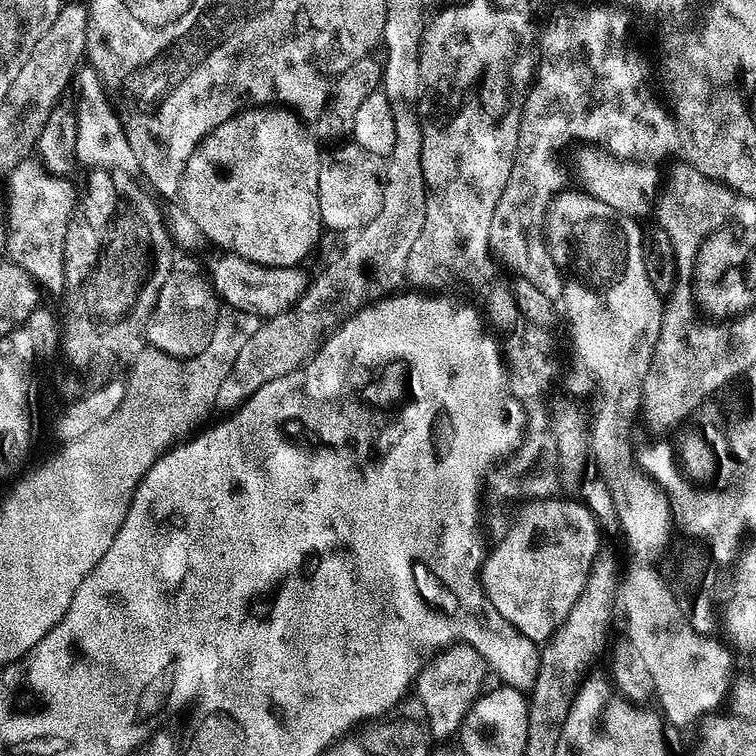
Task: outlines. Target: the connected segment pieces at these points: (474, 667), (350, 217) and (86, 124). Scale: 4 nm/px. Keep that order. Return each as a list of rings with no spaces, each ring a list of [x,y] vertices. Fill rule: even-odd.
[[[453,646],[437,656],[420,672],[414,692],[420,695],[426,732],[431,739],[433,736],[436,740],[444,740],[447,736],[455,737],[459,733],[460,723],[472,709],[474,701],[482,695],[482,689],[485,687],[484,672],[486,673],[484,659],[472,646]]]
[[[355,142],[336,146],[328,157],[318,164],[318,210],[320,222],[332,232],[352,234],[364,224],[370,222],[379,210],[382,202],[383,183],[381,173],[376,170],[377,161],[369,156]],[[344,147],[345,148],[340,148]]]
[[[80,66],[76,69],[74,77],[74,90],[76,88],[76,104],[74,103],[74,113],[76,116],[76,159],[82,165],[89,164],[87,167],[92,170],[116,170],[119,164],[133,163],[130,146],[120,125],[119,118],[112,108],[112,102],[104,91],[104,83],[100,76],[90,66]]]

